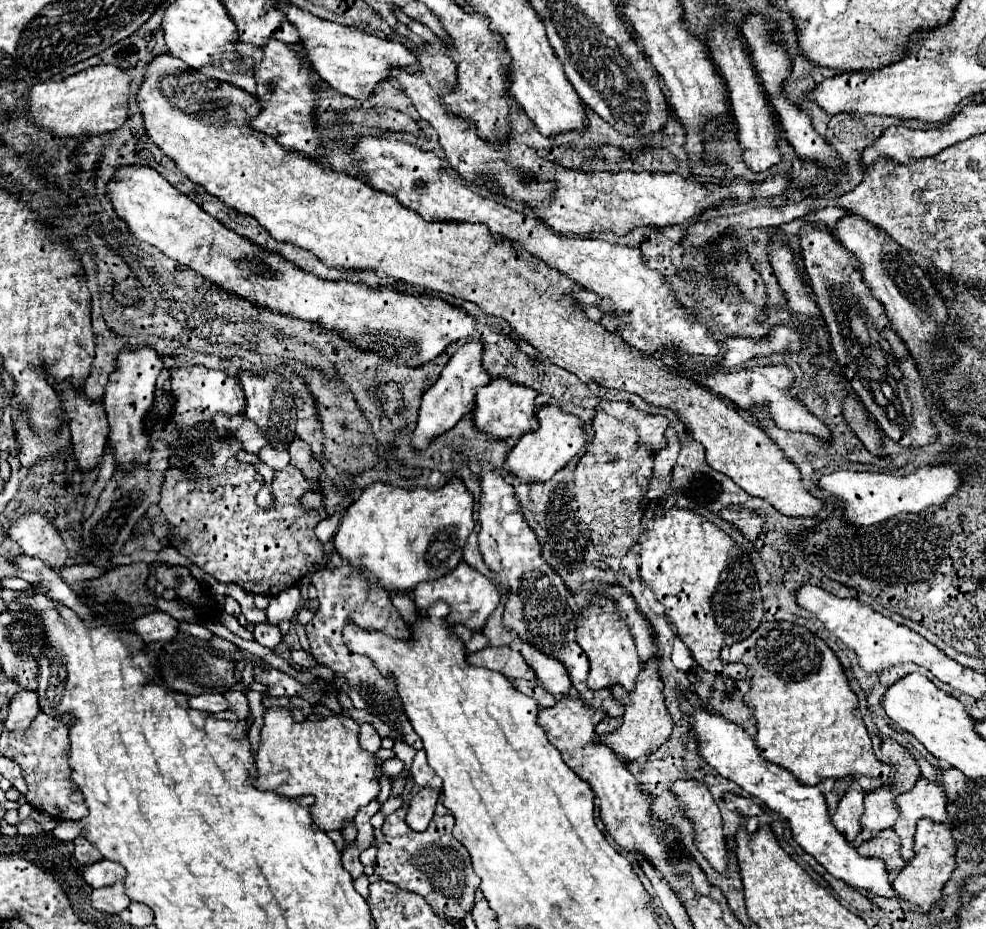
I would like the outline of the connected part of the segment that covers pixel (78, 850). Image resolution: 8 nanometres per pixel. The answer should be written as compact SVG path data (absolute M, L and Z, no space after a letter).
M77 839L75 841L75 859L81 863L81 865L87 865L87 863L91 863L91 861L99 861L99 851L89 843L89 841L85 841L85 839Z

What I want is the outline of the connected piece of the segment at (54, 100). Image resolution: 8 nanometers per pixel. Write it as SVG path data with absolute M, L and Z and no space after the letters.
M97 65L61 81L37 83L31 89L27 117L35 125L47 127L61 137L109 133L121 129L123 123L131 117L129 85L131 77L123 67L117 65Z

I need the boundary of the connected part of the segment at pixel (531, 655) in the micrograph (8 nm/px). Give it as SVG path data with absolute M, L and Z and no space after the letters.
M521 641L519 651L549 693L553 693L557 699L569 695L571 677L561 661L555 661L555 657L547 657L547 653L539 651L535 645L527 641Z

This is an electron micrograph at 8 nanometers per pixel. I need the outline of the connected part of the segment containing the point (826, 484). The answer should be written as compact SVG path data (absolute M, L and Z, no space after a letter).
M937 465L937 467L921 467L919 471L899 477L895 473L853 473L839 471L831 475L823 475L819 479L821 489L839 497L845 507L845 517L853 525L875 525L883 519L895 517L899 513L919 513L929 505L941 505L949 495L957 491L963 475L957 471L957 465Z

